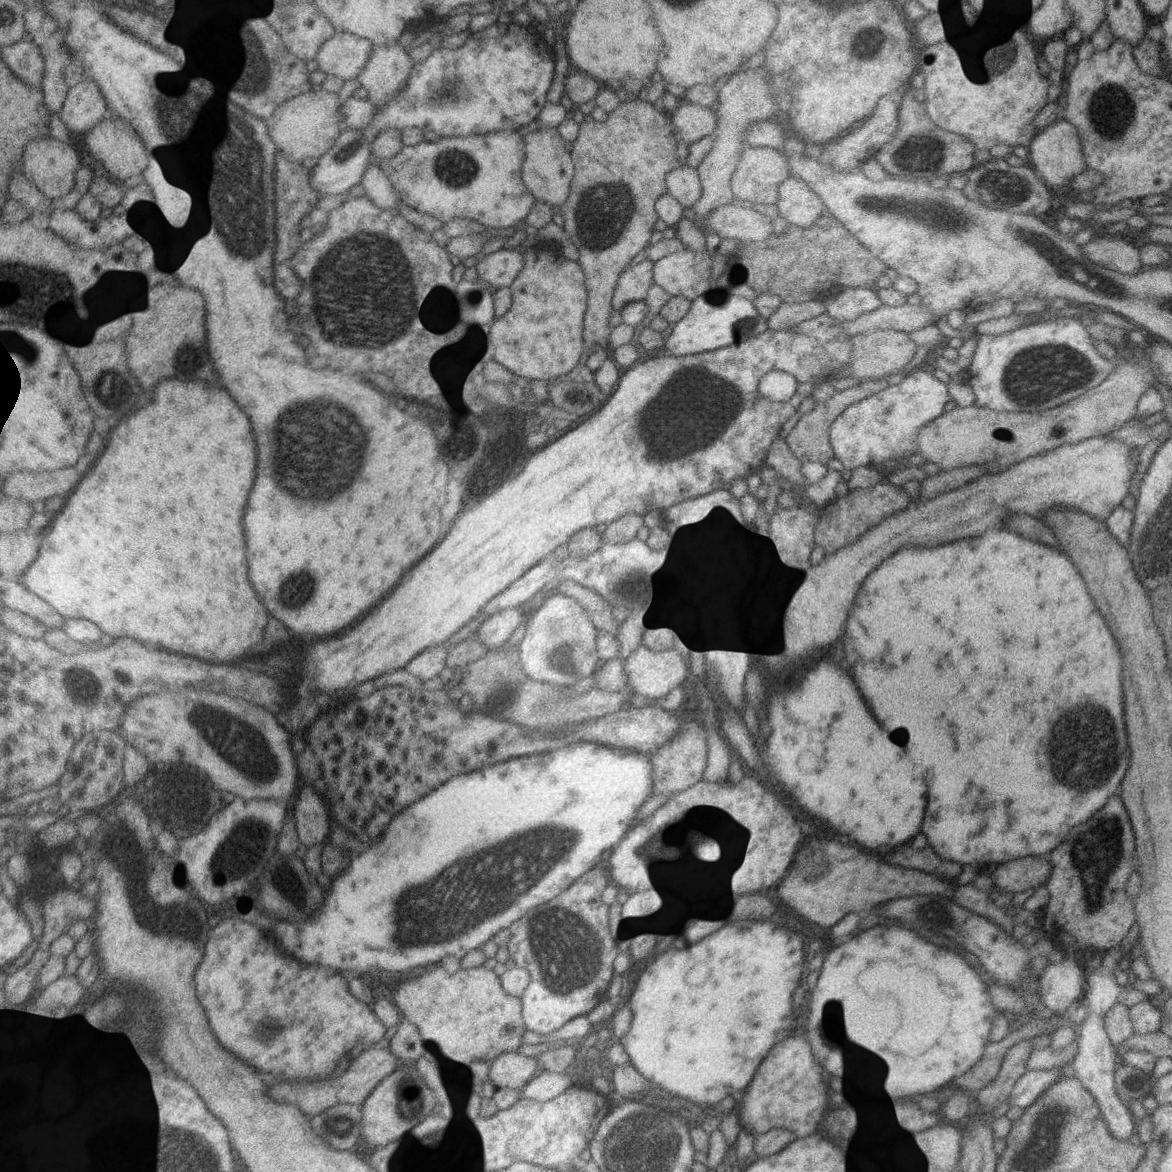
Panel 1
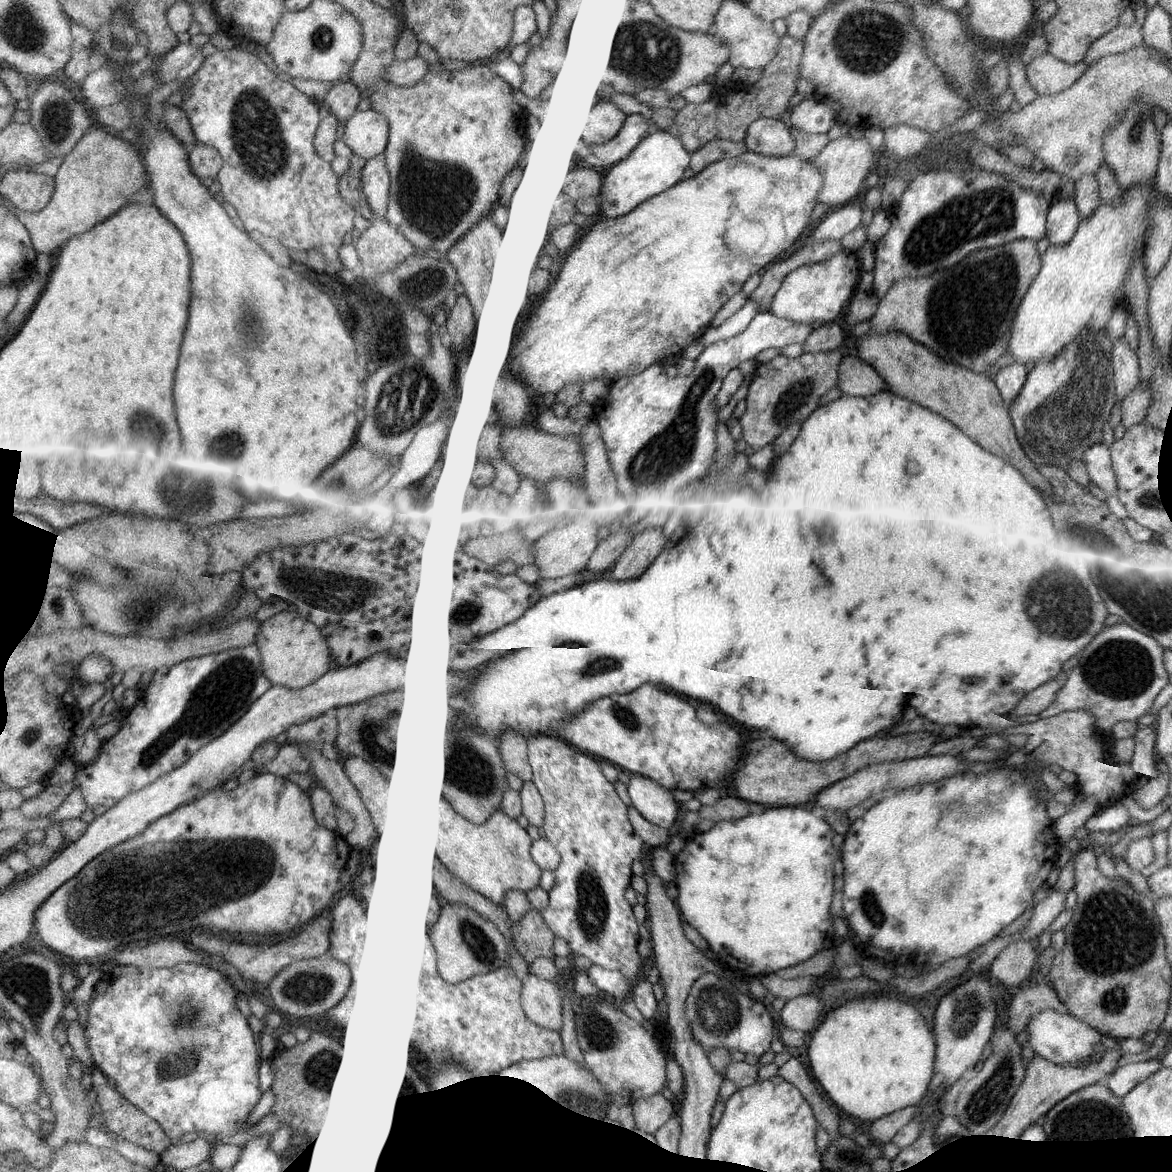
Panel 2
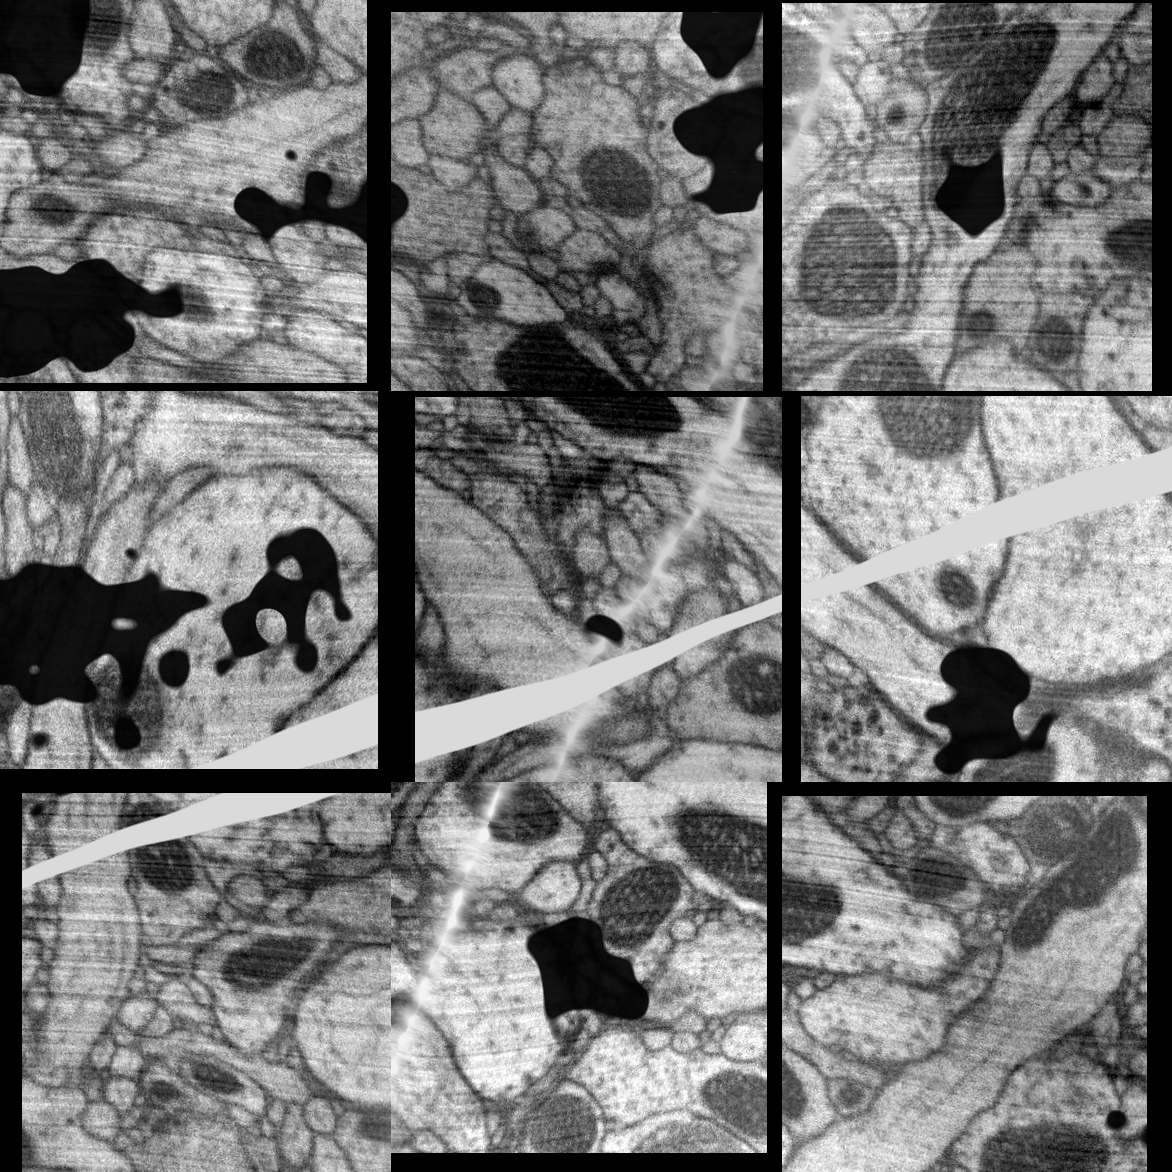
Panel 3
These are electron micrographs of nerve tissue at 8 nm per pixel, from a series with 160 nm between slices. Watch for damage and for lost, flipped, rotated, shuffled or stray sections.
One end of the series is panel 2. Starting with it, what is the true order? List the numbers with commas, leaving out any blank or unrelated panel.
2, 1, 3

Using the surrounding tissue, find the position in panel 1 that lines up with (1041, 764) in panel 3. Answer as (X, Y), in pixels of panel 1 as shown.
(226, 742)

